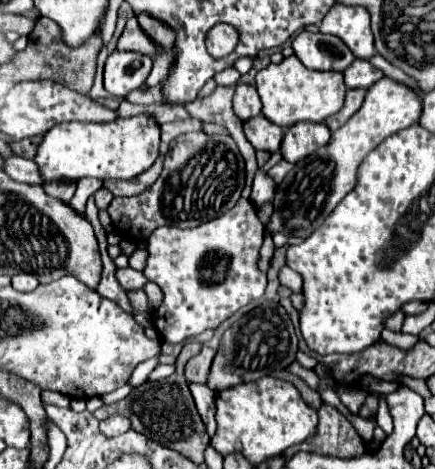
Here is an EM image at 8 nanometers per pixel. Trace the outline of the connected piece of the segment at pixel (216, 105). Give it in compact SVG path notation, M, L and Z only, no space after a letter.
M216 86L216 90L210 96L196 98L194 102L188 102L184 108L188 110L190 116L194 116L202 122L222 124L230 132L230 136L236 140L236 144L240 148L240 154L246 160L246 186L242 190L242 196L250 198L252 178L254 178L254 172L256 172L258 164L256 164L254 148L250 146L250 142L246 140L244 132L242 132L242 120L232 112L234 88L236 86Z

